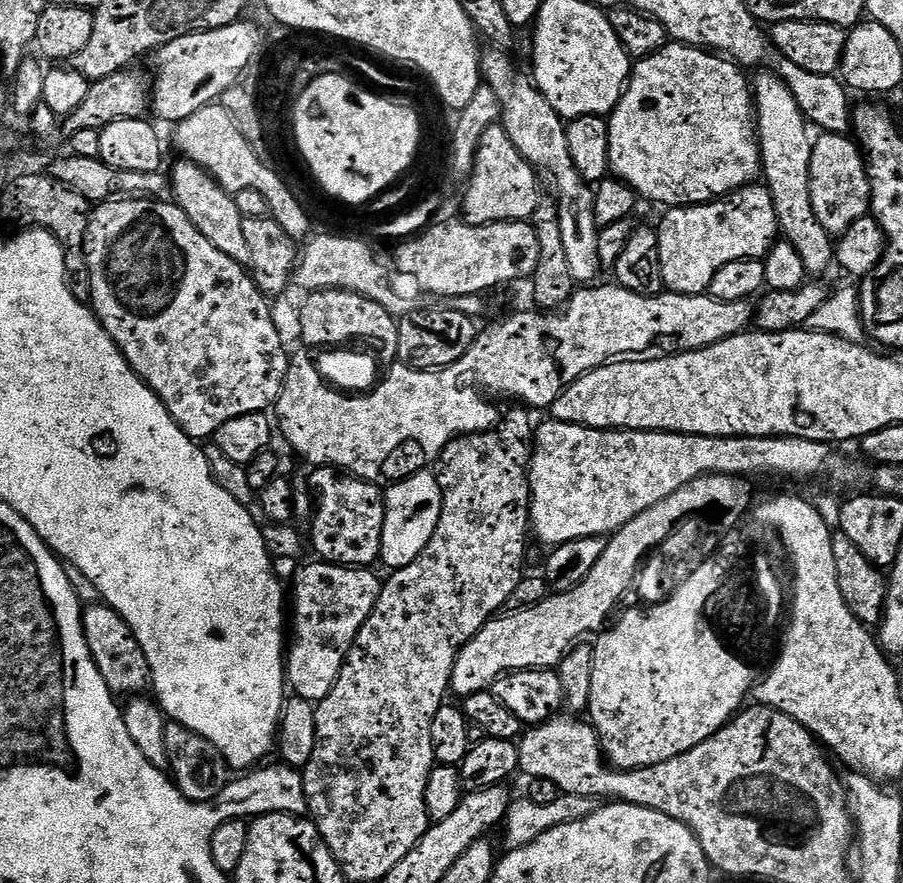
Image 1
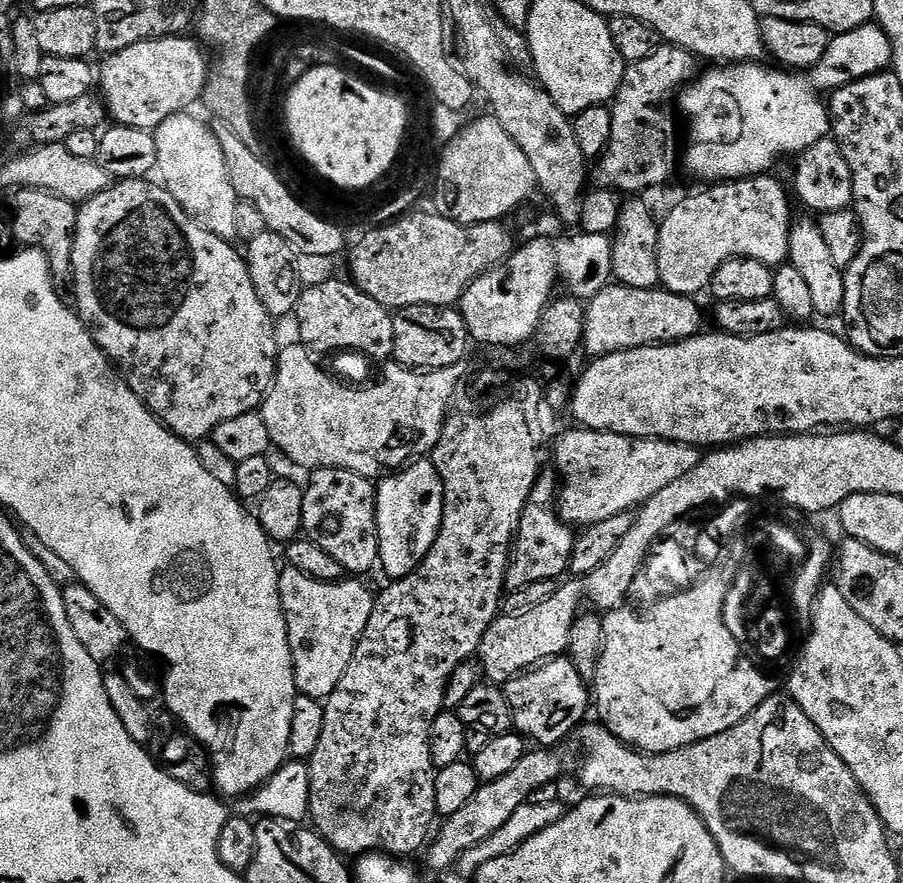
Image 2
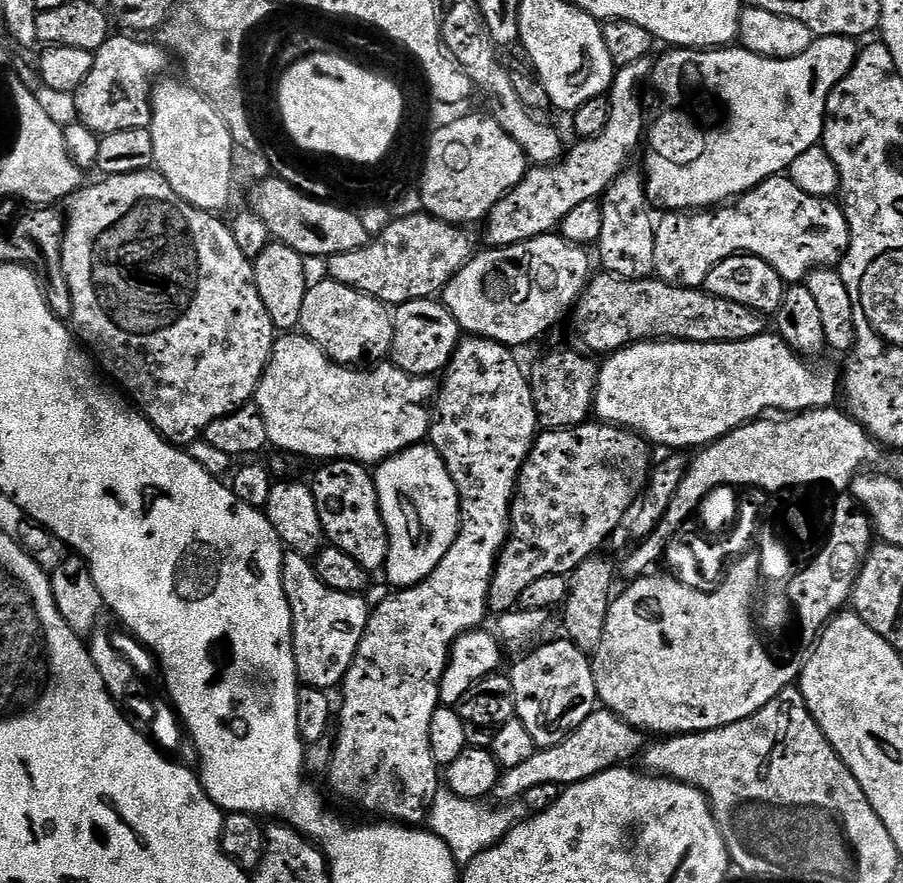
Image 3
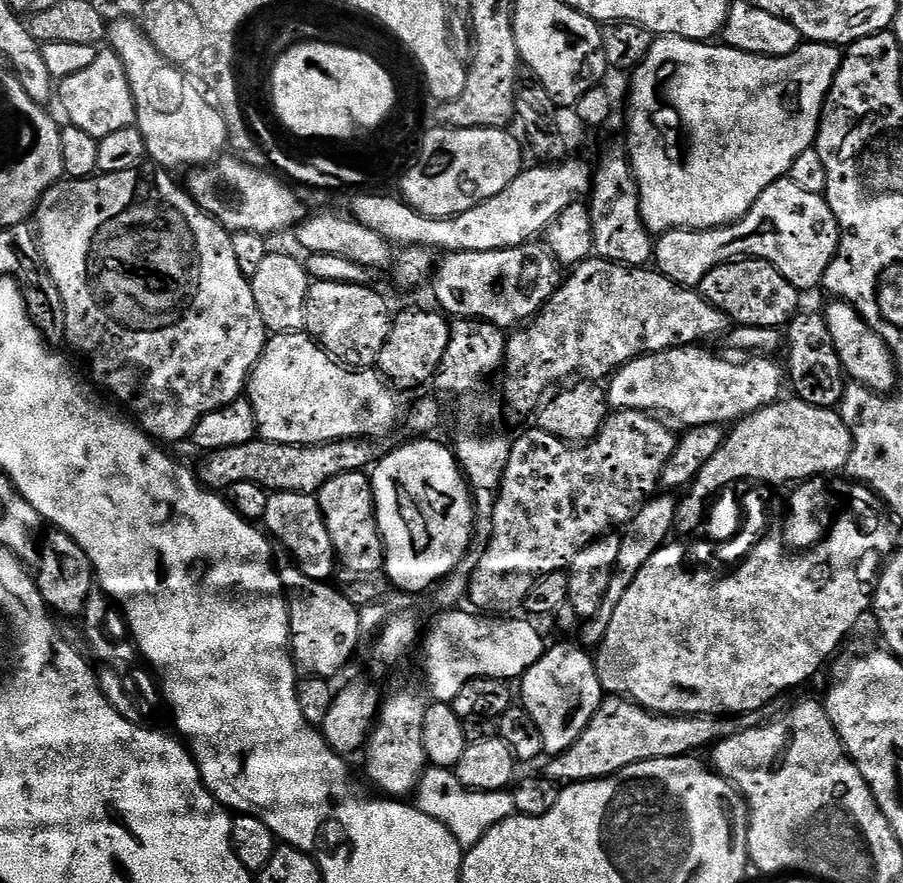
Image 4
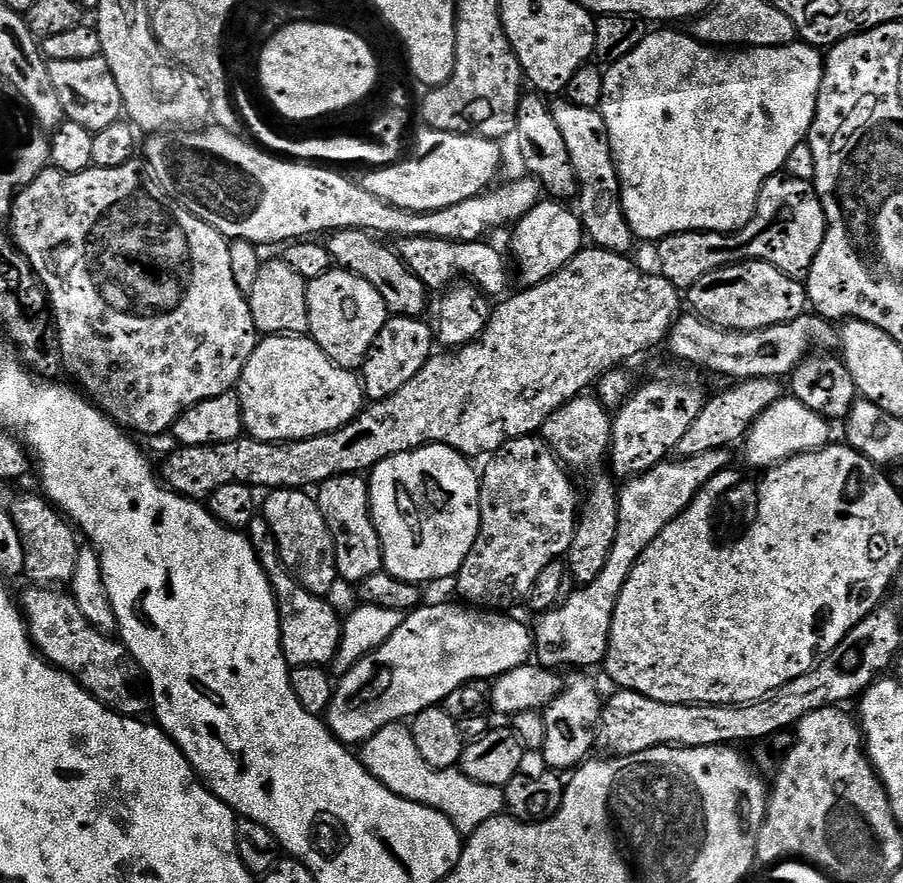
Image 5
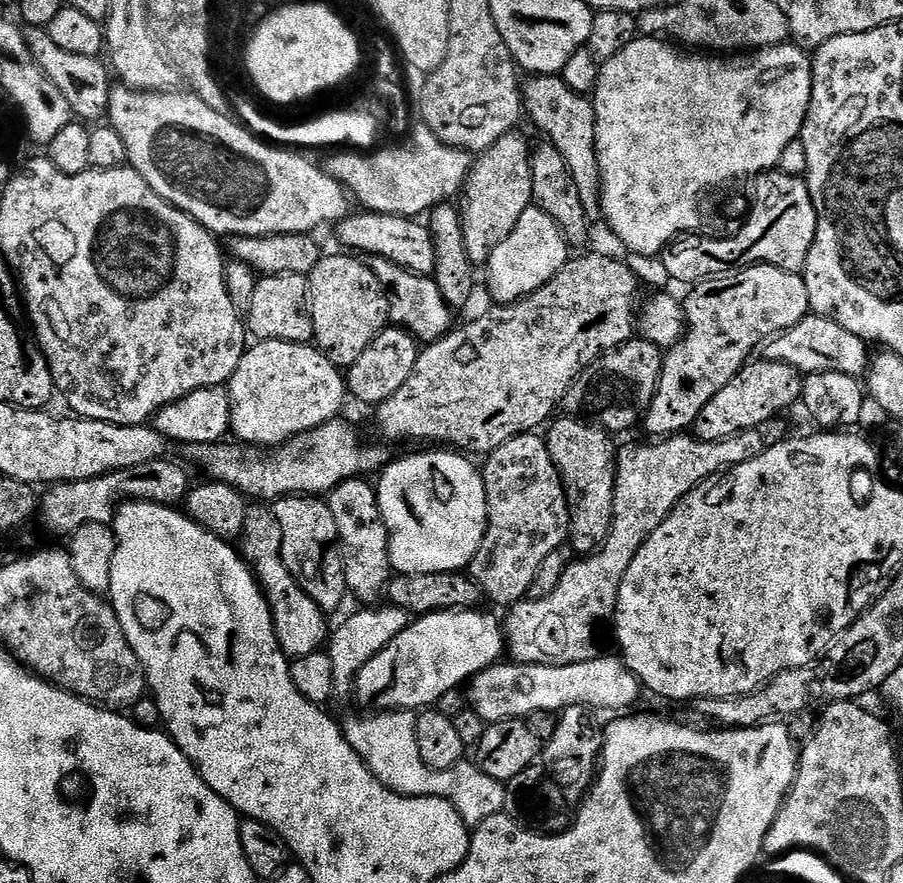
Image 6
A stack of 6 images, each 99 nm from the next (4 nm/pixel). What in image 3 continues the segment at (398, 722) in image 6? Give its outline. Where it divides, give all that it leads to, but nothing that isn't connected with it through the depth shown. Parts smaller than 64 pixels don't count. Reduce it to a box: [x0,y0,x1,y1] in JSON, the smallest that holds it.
[426,790,525,866]

